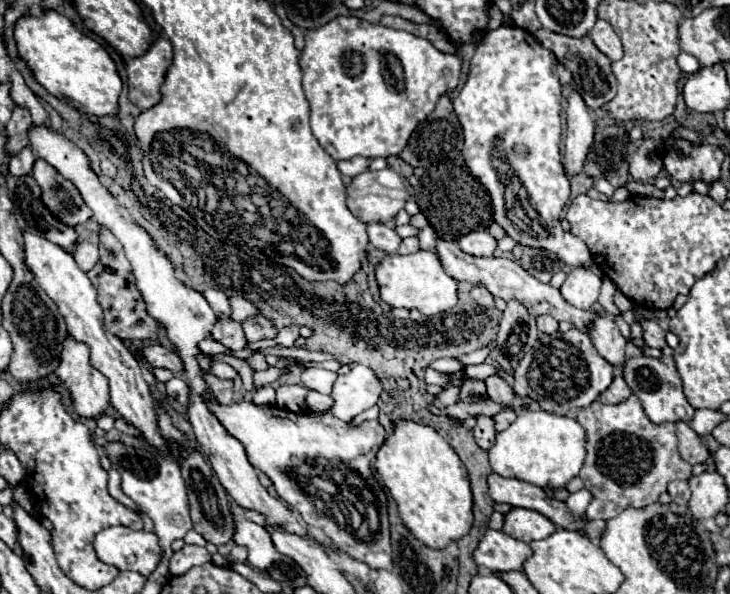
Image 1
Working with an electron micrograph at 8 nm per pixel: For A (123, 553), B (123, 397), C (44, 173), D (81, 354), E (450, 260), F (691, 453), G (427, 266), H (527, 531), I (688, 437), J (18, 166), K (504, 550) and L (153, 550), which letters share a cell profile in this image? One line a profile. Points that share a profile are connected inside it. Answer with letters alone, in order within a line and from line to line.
A L
B
C
D
E
F I
G
H
J
K

